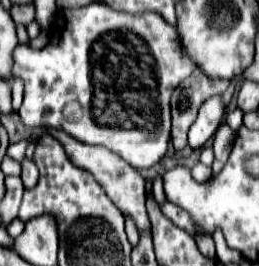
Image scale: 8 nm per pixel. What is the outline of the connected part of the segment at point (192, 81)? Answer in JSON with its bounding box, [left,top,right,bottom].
[172,68,228,144]

